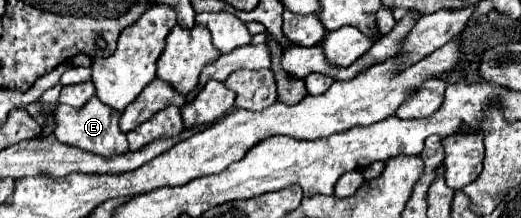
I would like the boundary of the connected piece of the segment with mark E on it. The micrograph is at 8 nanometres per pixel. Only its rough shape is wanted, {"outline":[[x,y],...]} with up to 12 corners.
{"outline":[[92,97],[52,111],[60,143],[104,155],[130,151],[120,113]]}

